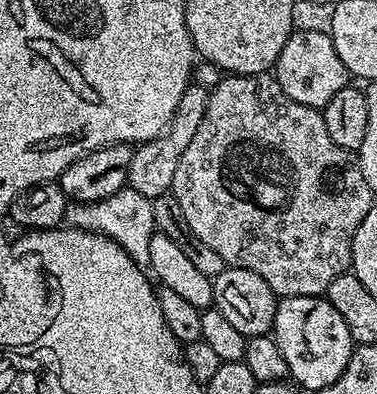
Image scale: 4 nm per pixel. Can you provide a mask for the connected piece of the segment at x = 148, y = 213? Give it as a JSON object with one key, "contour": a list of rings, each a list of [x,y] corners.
{"contour":[[[126,186],[115,194],[97,202],[68,201],[64,212],[64,223],[70,228],[83,229],[88,232],[98,232],[102,236],[115,241],[133,261],[142,268],[150,262],[151,238],[156,232],[154,226],[153,201]]]}

